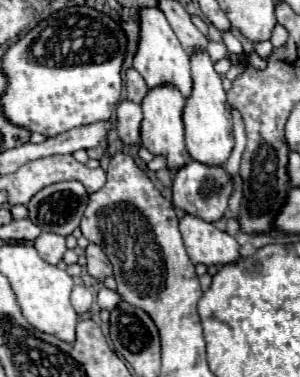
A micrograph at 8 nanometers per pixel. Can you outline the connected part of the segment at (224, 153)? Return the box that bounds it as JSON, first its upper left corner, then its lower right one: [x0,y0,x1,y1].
[184,52,234,166]

